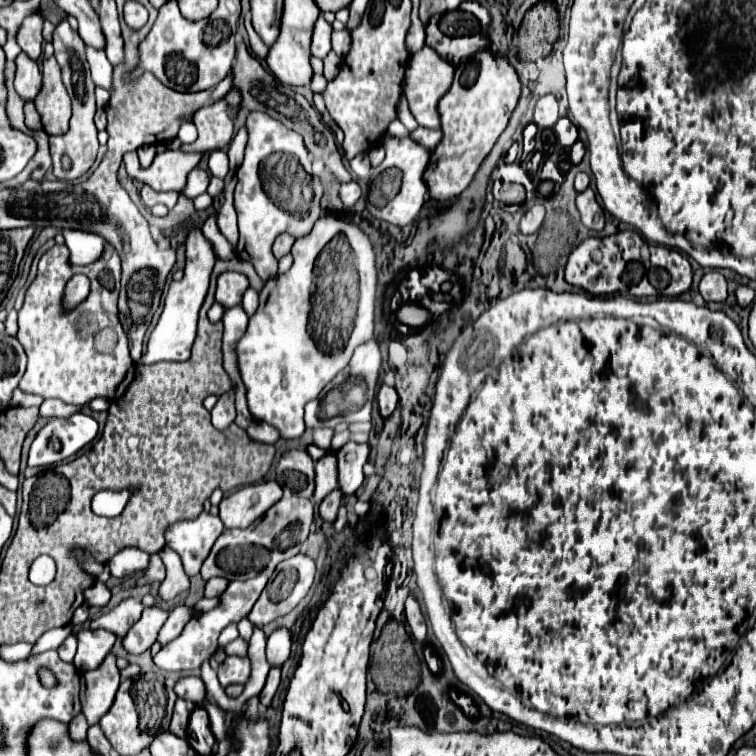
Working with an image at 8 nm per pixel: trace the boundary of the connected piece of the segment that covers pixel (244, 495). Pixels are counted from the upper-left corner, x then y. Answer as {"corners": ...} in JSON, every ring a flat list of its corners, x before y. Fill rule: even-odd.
{"corners":[[263,481,243,487,219,503,219,517,227,529,245,529,261,517,273,503,281,499,283,491,277,481]]}

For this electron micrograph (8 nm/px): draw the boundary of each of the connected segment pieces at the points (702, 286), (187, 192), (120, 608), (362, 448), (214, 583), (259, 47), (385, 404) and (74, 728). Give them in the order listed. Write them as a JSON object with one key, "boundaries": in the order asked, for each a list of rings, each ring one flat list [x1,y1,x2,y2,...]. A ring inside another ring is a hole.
{"boundaries":[[[709,271,703,275,701,283,699,283,699,293,703,295,703,299,709,301,725,301,728,297,727,280,719,271]],[[195,167,195,169,191,171,191,175,187,177,187,185,183,187,181,193,183,193,187,199,195,199,197,195,205,193,207,185,209,185,209,175,207,175,203,169]],[[129,597,129,599,123,599,109,613,101,615,99,619,93,619,91,629,107,629,107,631,115,633,119,639,123,639,127,635,127,631,131,629,131,625,141,617,141,613,143,613,141,601]],[[349,441,345,447,335,451,337,457,337,481,343,495,353,495,363,483,363,465,369,457,369,445,359,445],[347,453,355,453,353,461,345,461]],[[215,577,215,579,209,579,207,585,205,585,205,597,219,597,227,587,227,579,221,579,221,577]],[[245,19,244,25,249,37,249,43,251,46,251,50,257,55,257,57,261,60,265,60,265,57,268,53,268,47,264,44,259,35,254,31,250,19]],[[383,383,383,385,379,387,379,391,377,391,377,405,379,405,379,413,381,413,383,419,387,419,387,417,395,411,397,401,399,401,397,391,395,391,393,387,389,387,389,385]],[[79,713,75,719,69,721,69,737,73,741,85,741,87,739,87,729,89,729,89,725,87,725,83,713]]]}

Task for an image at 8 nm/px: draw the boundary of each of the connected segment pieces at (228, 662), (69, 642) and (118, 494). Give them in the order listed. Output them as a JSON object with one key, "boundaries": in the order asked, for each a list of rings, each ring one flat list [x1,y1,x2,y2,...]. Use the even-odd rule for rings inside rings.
{"boundaries":[[[227,657,217,669,217,679,221,687,227,687,233,683,245,683,249,679,249,673,251,673,251,663,247,657,245,659]],[[69,635,59,647,57,647,57,653,59,653,59,657,63,659,63,661,73,661,73,655,75,655,75,651,77,651,77,639,73,637,73,635]],[[133,489,99,491,93,497,93,513,101,515,101,517,115,517,125,509,131,495,133,495]]]}

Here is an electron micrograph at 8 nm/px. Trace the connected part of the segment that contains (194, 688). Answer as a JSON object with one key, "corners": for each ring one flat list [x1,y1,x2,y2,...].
{"corners":[[181,677,177,683,175,683,175,693,185,699,185,701,191,701,195,705,203,705,203,699,205,699,205,685,199,677]]}

